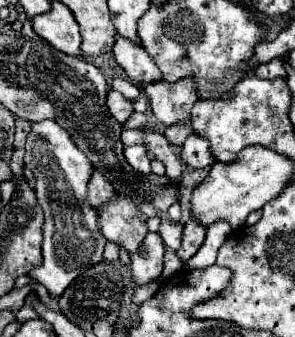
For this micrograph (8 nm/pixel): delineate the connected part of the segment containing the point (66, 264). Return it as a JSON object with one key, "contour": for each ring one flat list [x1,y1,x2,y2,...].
{"contour":[[54,120,32,124,26,140,24,166,34,174,34,192,44,210,44,242,42,266,34,268,30,276,44,284,52,296,60,296,80,272,102,262,106,238,100,234,98,214,88,204,88,182,92,178,92,162,80,152,74,140]]}

